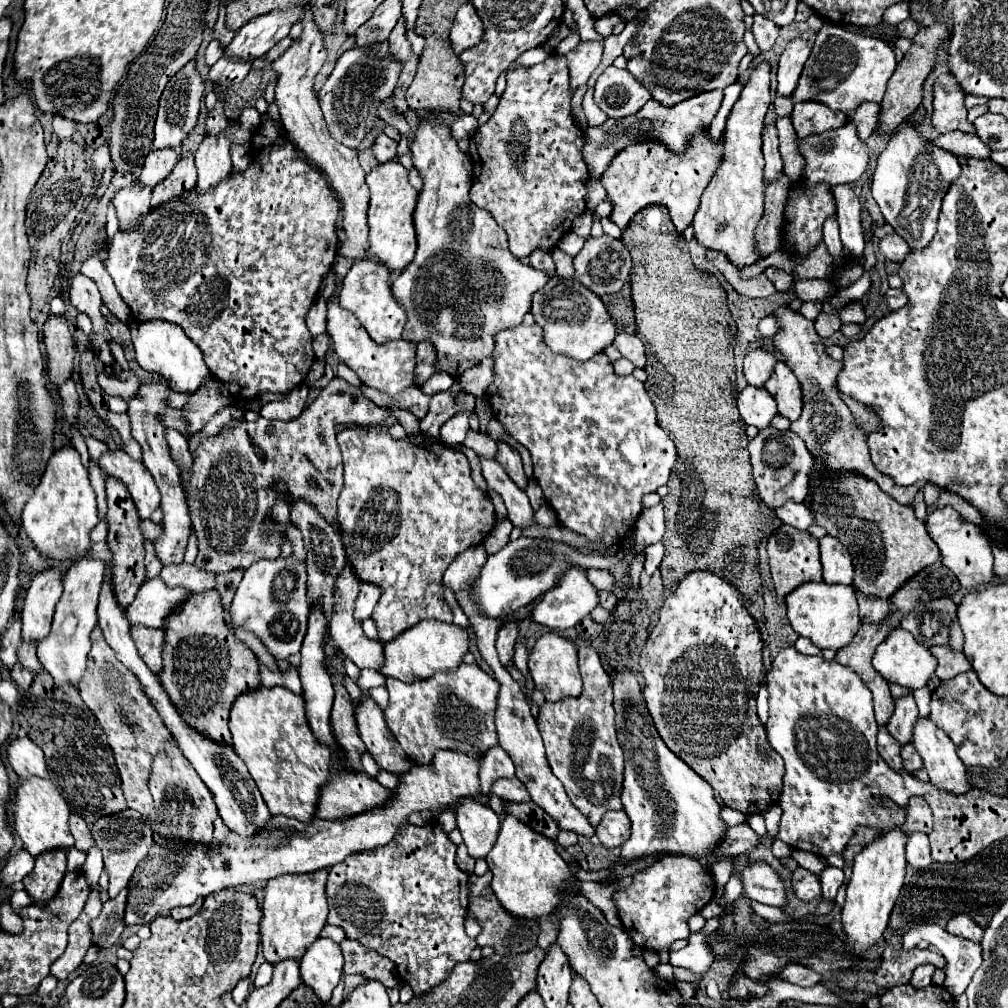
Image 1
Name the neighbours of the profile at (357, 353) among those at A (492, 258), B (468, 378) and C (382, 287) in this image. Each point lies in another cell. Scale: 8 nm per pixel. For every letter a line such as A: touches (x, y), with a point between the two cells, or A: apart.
A: touches (408, 340)
B: apart
C: touches (363, 326)

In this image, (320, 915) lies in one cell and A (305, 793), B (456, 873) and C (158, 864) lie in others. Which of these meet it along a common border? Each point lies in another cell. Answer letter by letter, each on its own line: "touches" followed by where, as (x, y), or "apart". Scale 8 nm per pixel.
A: apart
B: touches (326, 897)
C: touches (296, 873)

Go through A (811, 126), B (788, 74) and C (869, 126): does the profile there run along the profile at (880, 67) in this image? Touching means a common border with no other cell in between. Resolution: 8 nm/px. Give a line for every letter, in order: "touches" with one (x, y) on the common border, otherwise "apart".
A: touches (825, 106)
B: touches (799, 77)
C: touches (860, 104)

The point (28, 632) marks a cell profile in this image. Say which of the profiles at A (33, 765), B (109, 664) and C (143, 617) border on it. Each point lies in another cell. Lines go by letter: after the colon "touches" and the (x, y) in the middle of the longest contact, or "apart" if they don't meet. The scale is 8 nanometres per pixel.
A: apart
B: apart
C: apart

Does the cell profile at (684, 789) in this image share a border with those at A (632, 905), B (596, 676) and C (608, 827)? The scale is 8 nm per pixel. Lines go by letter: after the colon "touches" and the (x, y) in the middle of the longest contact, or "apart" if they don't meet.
A: touches (688, 857)
B: touches (617, 739)
C: touches (630, 826)

